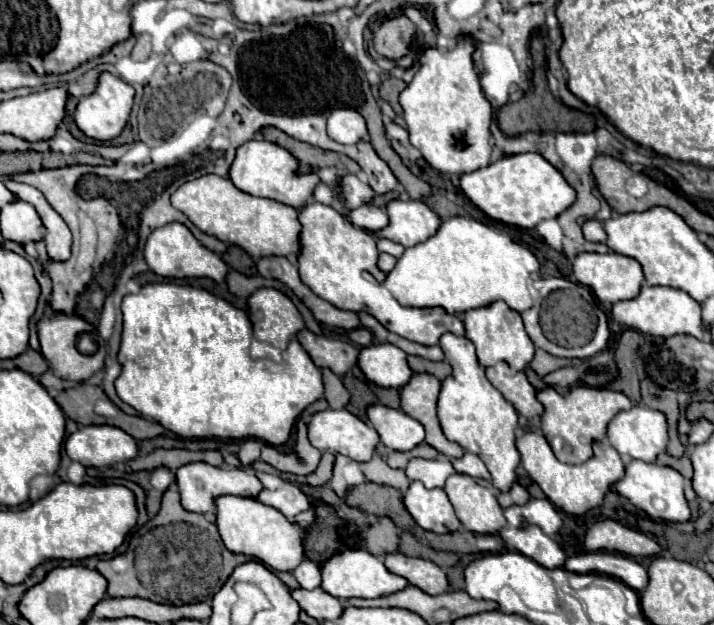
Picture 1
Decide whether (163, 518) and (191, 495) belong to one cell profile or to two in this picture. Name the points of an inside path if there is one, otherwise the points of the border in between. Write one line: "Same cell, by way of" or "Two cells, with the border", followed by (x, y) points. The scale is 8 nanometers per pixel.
Two cells, with the border (175, 484), (177, 485), (181, 496), (181, 505), (186, 510), (208, 516)

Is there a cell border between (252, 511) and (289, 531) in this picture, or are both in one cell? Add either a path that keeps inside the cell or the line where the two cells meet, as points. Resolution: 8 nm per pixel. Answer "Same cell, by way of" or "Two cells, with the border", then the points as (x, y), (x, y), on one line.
Same cell, by way of (267, 529)

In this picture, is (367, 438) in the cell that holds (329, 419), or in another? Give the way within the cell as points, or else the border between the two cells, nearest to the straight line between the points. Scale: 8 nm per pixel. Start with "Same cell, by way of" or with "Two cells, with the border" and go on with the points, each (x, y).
Same cell, by way of (353, 431)

